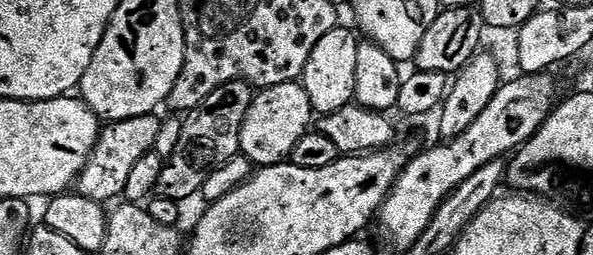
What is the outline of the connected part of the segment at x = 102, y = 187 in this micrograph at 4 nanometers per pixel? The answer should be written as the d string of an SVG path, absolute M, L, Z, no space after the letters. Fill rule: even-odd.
M156 114L109 123L97 138L95 149L87 165L83 165L81 176L76 181L75 187L79 194L102 205L108 204L108 199L113 199L116 195L124 196L127 177L131 177L131 169L135 169L135 164L147 152L153 150L155 137L159 137L160 128L161 119Z

